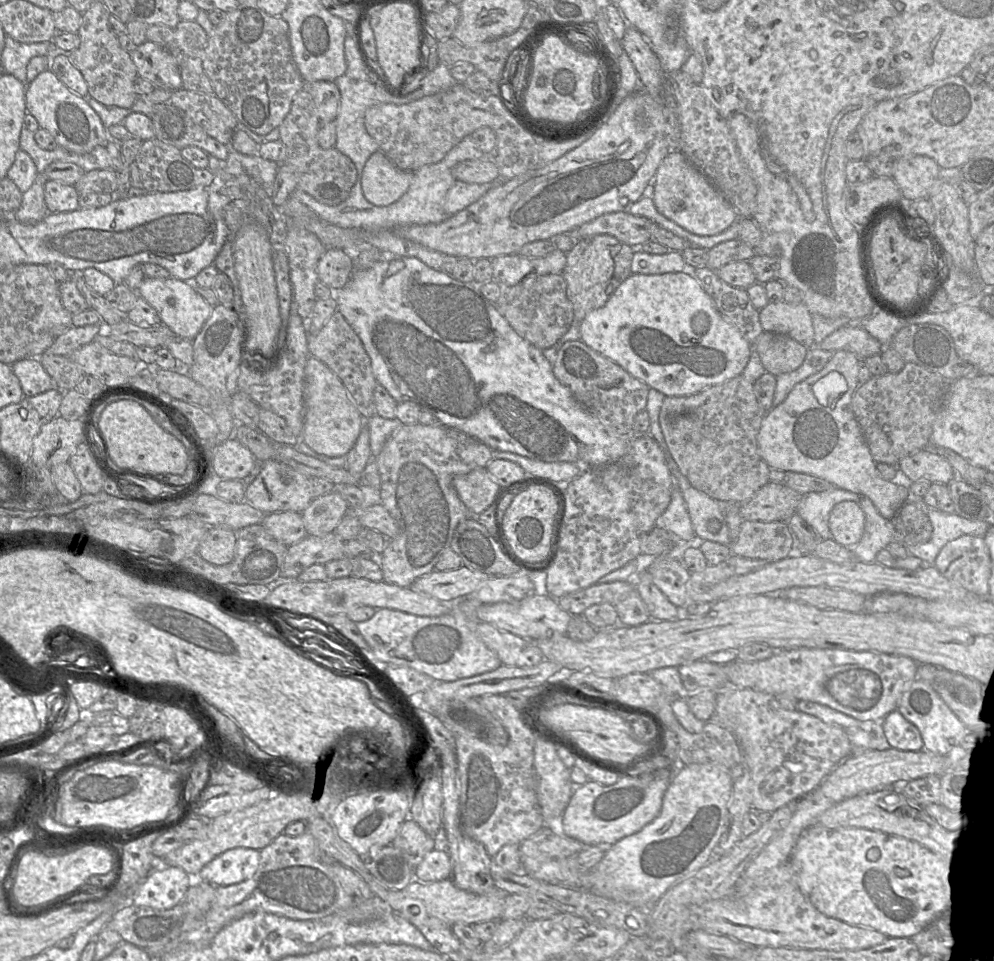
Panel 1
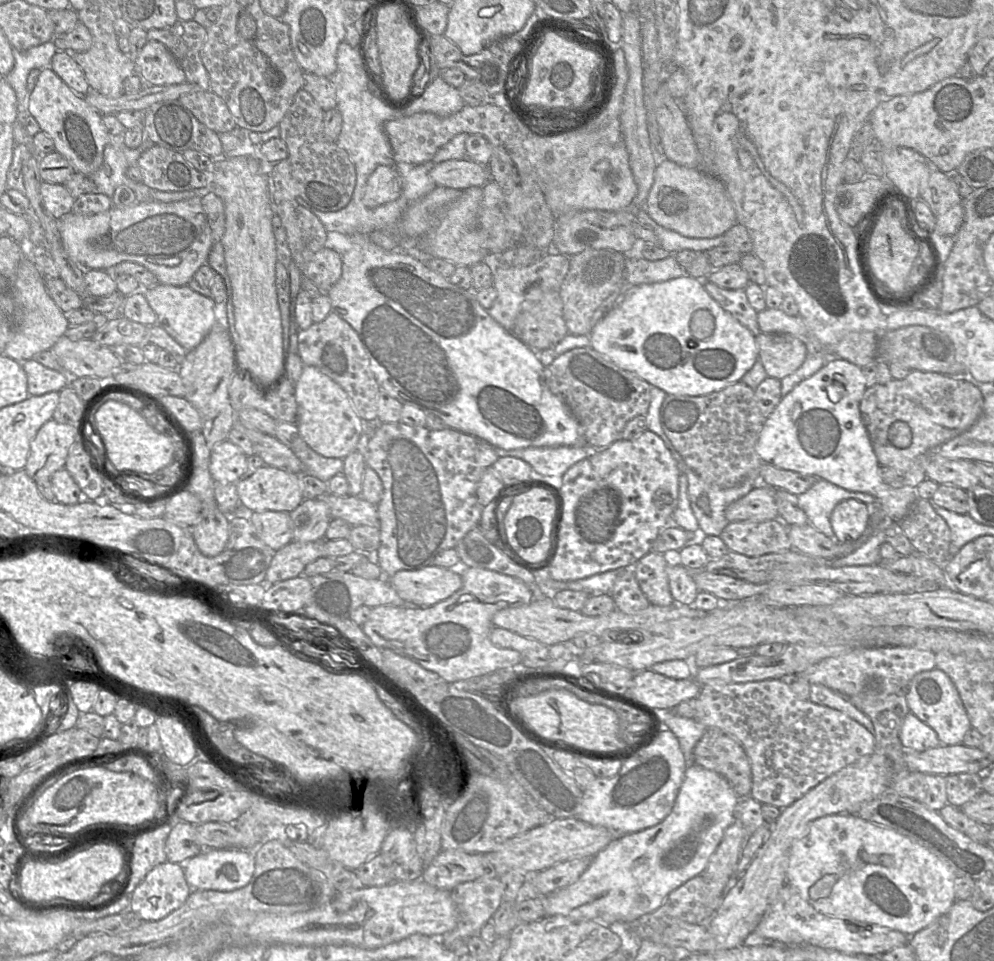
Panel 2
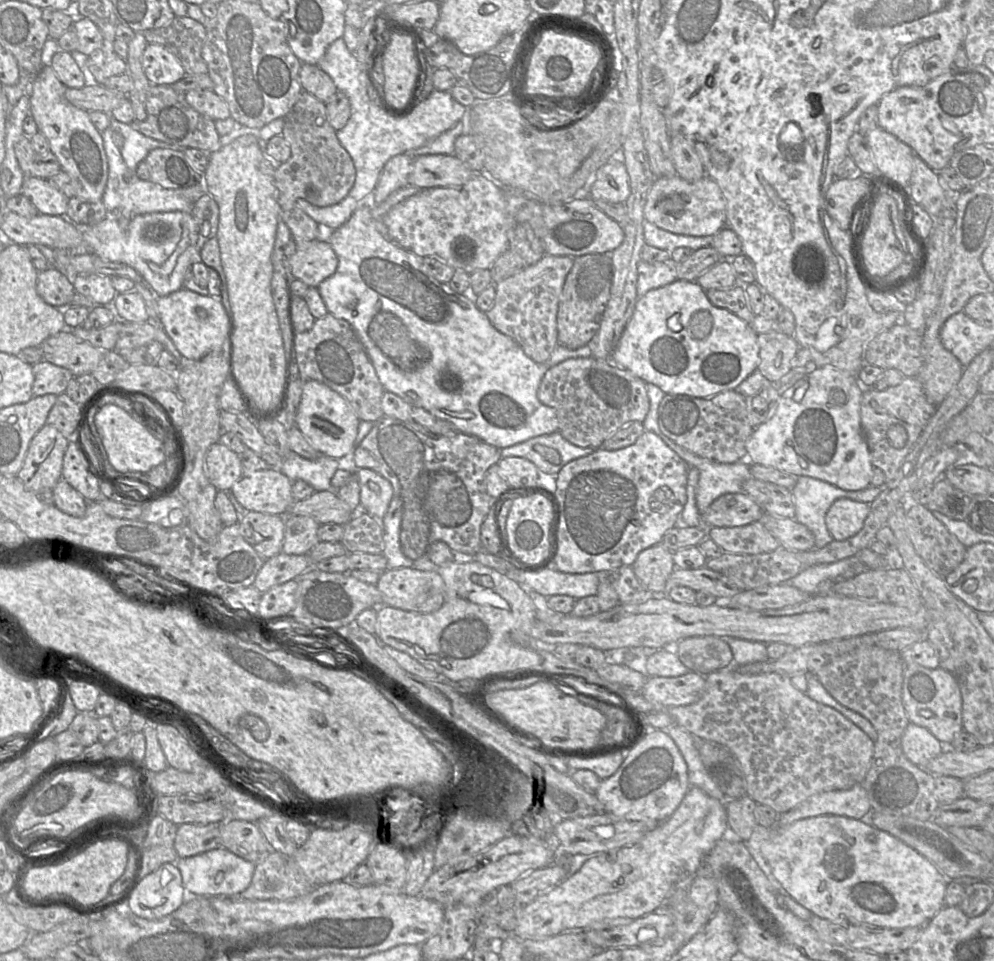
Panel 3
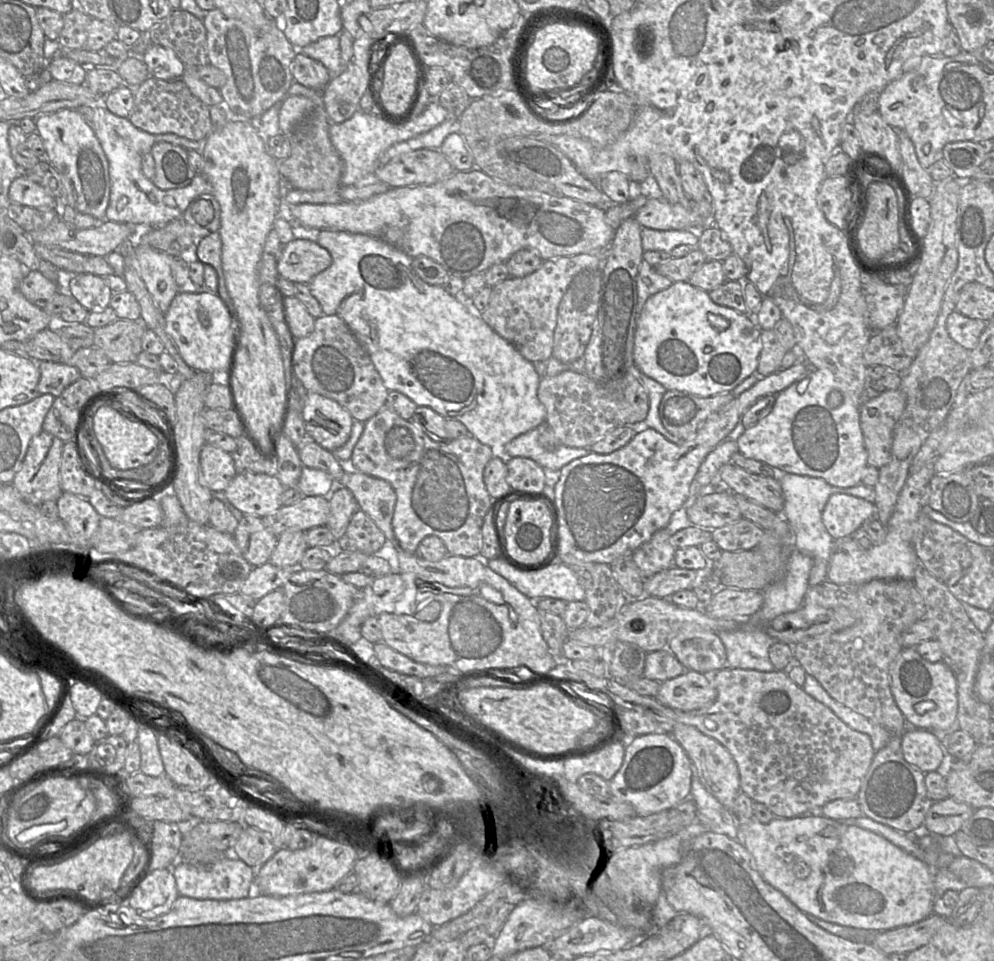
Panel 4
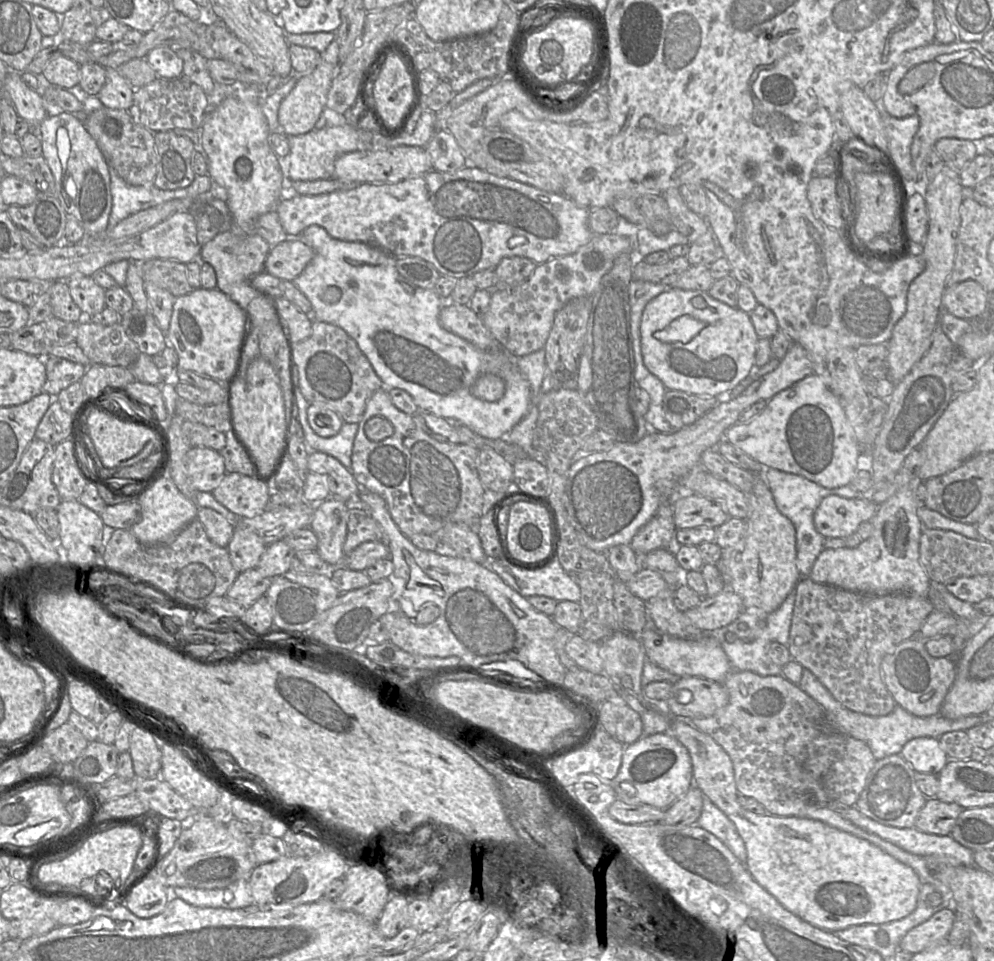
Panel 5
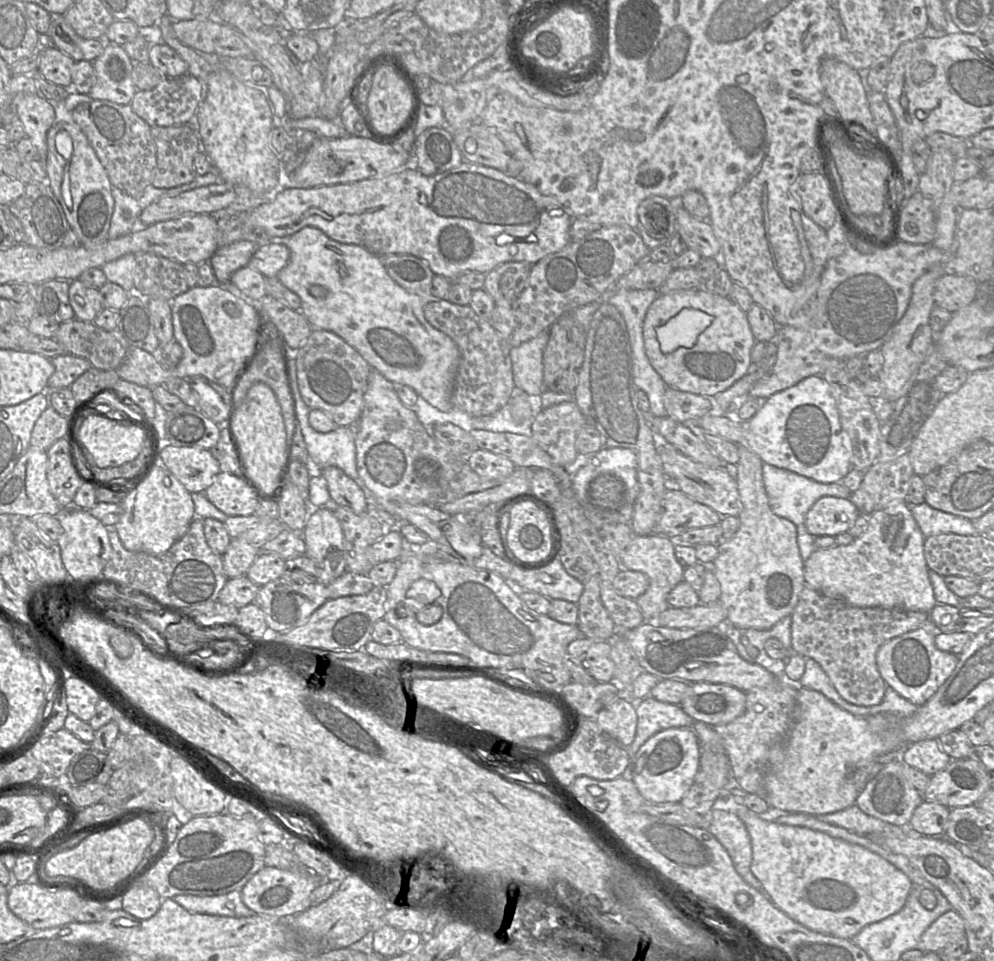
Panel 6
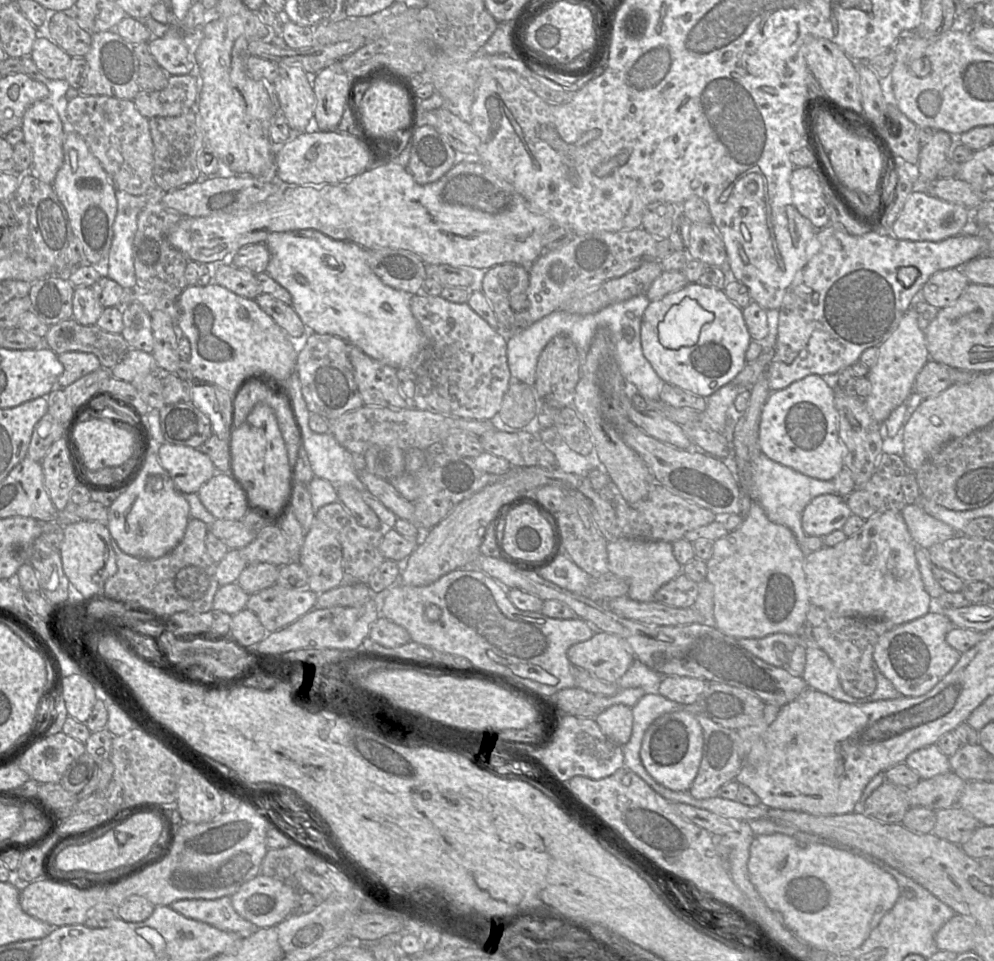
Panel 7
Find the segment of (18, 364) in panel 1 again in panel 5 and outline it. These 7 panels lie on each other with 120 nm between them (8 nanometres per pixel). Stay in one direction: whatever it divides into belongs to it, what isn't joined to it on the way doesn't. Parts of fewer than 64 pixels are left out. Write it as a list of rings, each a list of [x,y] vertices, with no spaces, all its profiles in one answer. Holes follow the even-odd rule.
[[[56,356],[43,358],[46,369],[46,380],[43,391],[50,395],[58,395],[61,390],[78,382],[83,377],[87,366]]]

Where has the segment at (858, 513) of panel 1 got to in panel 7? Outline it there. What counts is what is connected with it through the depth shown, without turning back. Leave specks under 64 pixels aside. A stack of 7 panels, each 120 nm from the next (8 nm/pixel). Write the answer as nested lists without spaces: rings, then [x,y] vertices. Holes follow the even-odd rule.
[[[837,493],[822,494],[811,500],[802,512],[802,528],[807,536],[824,537],[841,530],[851,514],[845,497]]]

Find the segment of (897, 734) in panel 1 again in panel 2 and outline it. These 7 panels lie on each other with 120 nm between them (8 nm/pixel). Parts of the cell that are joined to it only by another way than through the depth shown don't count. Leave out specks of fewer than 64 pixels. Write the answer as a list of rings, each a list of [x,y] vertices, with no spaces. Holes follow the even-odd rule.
[[[909,712],[902,724],[899,737],[906,750],[922,752],[939,746],[941,743],[936,732]]]

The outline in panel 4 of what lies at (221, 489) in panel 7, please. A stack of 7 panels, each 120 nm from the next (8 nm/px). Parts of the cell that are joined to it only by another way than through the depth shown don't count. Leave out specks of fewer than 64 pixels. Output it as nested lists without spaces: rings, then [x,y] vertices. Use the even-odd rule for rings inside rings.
[[[243,472],[237,473],[224,490],[229,502],[244,515],[264,517],[282,507],[281,496],[285,487],[277,476],[263,473]]]

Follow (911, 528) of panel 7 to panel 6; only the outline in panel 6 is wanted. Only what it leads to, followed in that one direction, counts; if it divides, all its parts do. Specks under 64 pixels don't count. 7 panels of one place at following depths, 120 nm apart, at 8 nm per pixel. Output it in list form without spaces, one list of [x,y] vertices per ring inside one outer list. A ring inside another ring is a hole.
[[[926,502],[910,506],[910,511],[925,538],[949,533],[964,536],[977,534],[973,521],[934,509]]]

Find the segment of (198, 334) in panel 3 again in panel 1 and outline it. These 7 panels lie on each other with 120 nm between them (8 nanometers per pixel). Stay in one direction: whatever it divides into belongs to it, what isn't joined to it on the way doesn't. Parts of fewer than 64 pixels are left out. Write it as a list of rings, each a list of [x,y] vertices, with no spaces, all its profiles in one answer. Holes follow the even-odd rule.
[[[173,277],[158,279],[145,278],[140,284],[137,294],[151,305],[158,313],[161,322],[171,329],[175,335],[193,340],[210,317],[213,306],[208,304],[191,285]]]

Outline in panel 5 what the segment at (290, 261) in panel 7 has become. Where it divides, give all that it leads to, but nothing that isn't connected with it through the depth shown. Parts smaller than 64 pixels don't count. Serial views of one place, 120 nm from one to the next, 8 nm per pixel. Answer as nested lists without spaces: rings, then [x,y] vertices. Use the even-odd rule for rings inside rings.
[[[311,225],[307,227],[302,232],[302,235],[303,235],[303,242],[314,250],[314,257],[311,260],[311,262],[306,266],[306,268],[302,271],[302,273],[299,276],[297,276],[292,282],[308,298],[308,300],[312,304],[311,317],[314,320],[336,325],[342,328],[350,337],[352,337],[356,341],[361,351],[367,357],[369,362],[371,363],[375,373],[382,381],[383,386],[386,389],[400,388],[402,390],[405,390],[411,395],[411,397],[414,400],[414,403],[418,407],[418,409],[420,409],[420,411],[427,411],[438,417],[442,417],[445,419],[456,419],[462,425],[468,427],[473,432],[487,439],[504,438],[511,431],[511,429],[527,414],[531,404],[535,401],[533,401],[532,399],[532,393],[529,382],[523,375],[523,373],[521,372],[516,363],[515,357],[519,356],[512,356],[505,351],[500,351],[499,353],[486,353],[475,347],[467,340],[445,330],[440,325],[438,316],[442,306],[445,303],[444,299],[451,299],[451,298],[442,298],[437,294],[437,292],[434,289],[421,288],[404,279],[397,271],[396,257],[381,250],[378,247],[363,242],[343,241],[333,238],[328,234],[328,232],[323,227],[319,225]],[[329,286],[335,286],[341,290],[342,296],[336,304],[332,305],[326,304],[322,300],[322,293]],[[483,373],[493,373],[500,376],[504,380],[505,393],[500,400],[495,402],[488,402],[476,398],[471,393],[471,387],[473,383]]]

